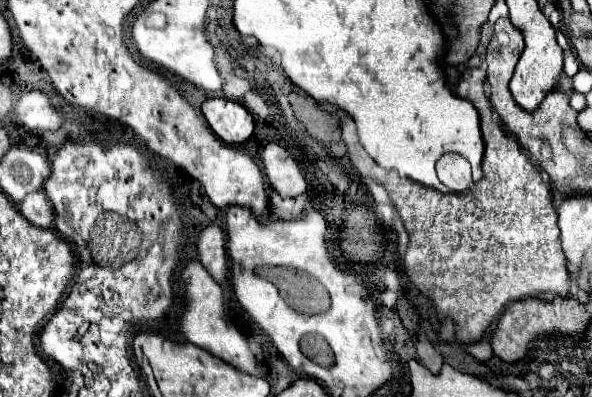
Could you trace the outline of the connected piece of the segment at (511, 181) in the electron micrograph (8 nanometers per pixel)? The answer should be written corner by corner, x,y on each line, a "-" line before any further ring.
479,68
467,70
457,86
457,96
477,108
485,138
483,178
471,194
441,194
379,166
361,146
355,122
349,116
341,120
341,138
347,144
353,166
363,178
375,178
389,190
409,232
405,254
409,280
435,302
439,318
449,316
455,322
455,336
465,344
481,340
487,326
507,304
545,292
557,296
567,296
569,292
569,270
559,244
553,186
543,180
541,170
531,164
519,142
507,136
493,118
483,86
485,72

